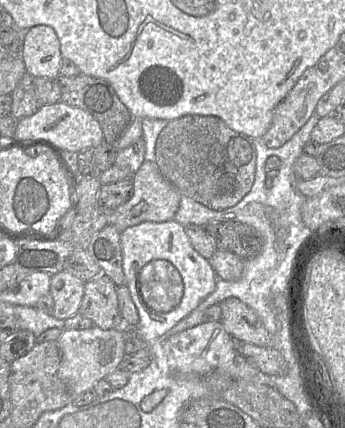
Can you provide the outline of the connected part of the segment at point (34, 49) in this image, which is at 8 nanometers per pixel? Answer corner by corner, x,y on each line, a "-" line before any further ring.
36,25
25,33
22,60
33,77
57,78
62,55
55,30
48,25

